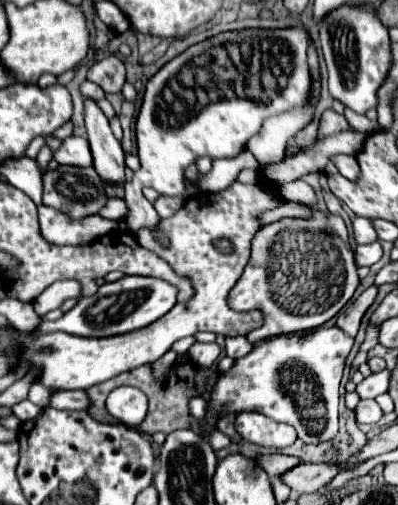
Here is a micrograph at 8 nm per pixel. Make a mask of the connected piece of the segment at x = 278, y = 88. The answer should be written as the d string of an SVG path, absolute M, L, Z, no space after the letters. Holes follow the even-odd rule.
M305 25L223 31L191 45L165 63L147 81L135 123L141 169L135 171L131 183L125 185L129 215L119 223L119 229L135 233L141 227L153 227L157 223L159 215L153 203L143 197L143 187L151 187L161 195L185 197L183 171L187 165L199 157L237 157L245 149L245 143L263 127L265 119L307 105L313 89L311 67L307 63L311 45L315 45L315 39ZM289 49L295 49L299 55L301 77L297 79L293 79L289 71L297 69L297 61L293 65L289 61Z

